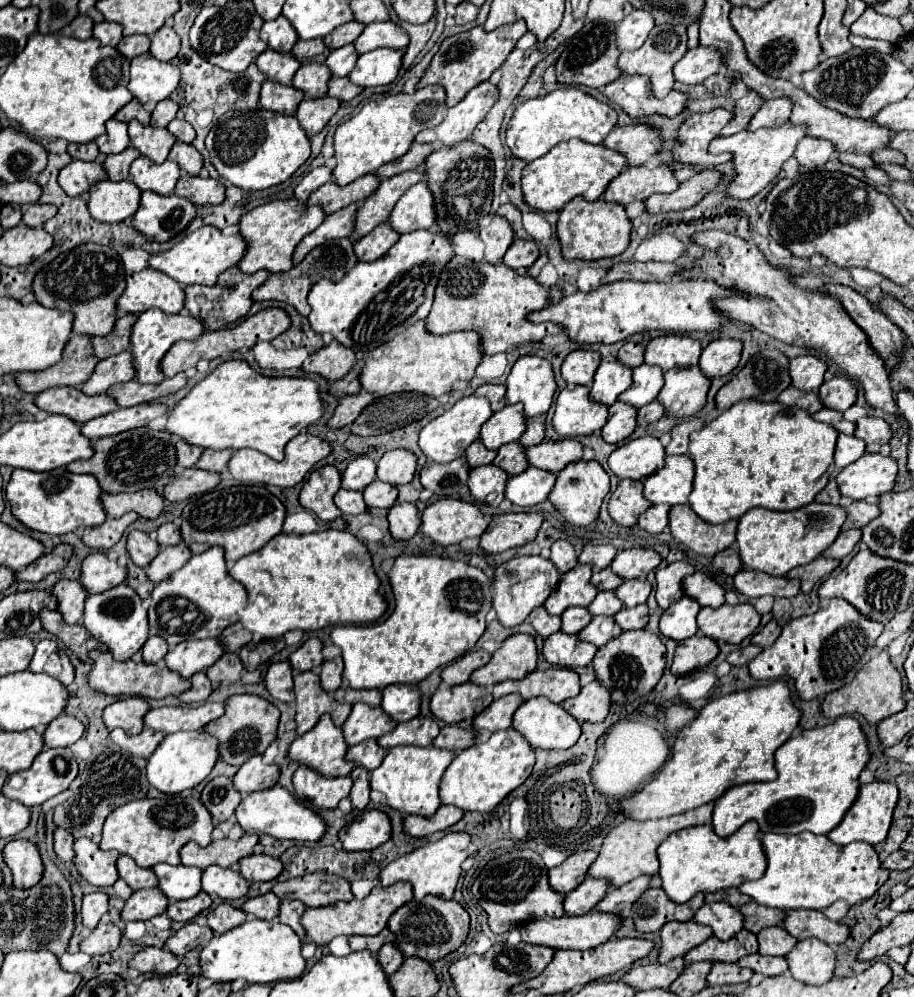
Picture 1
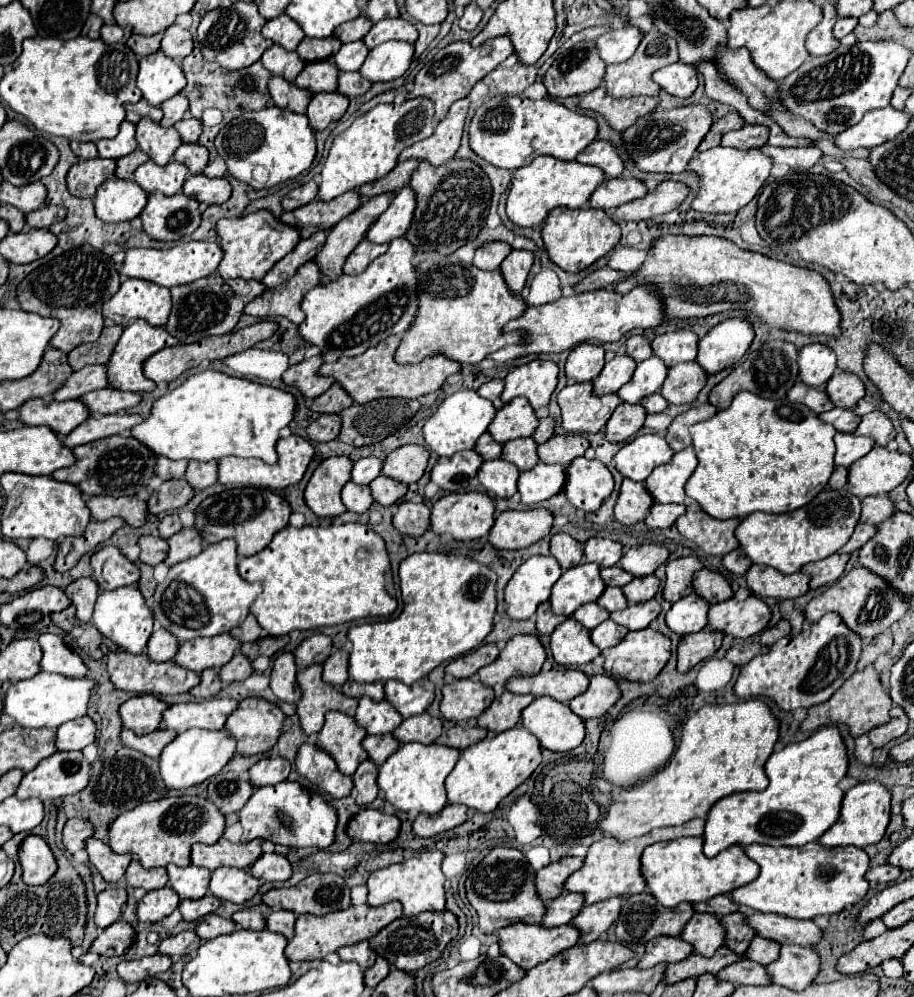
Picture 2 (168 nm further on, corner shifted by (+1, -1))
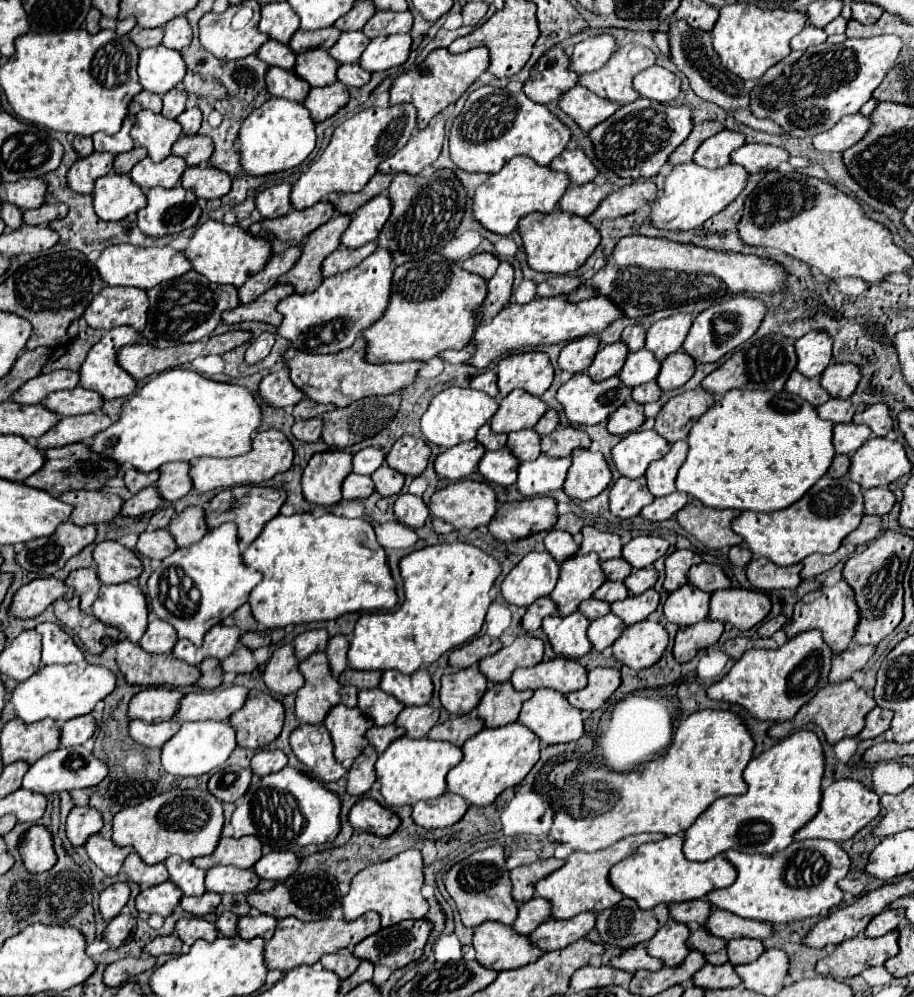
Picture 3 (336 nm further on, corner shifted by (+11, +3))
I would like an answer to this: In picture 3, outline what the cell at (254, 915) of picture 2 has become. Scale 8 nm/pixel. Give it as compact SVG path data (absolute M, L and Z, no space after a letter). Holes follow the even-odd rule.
M223 913L219 919L217 919L217 923L215 923L215 927L217 927L217 931L223 935L223 937L237 937L237 915L233 915L233 913Z

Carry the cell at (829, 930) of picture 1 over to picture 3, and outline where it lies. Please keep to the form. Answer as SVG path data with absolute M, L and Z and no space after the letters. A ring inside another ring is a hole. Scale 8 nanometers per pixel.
M713 909L709 919L705 921L705 929L713 937L721 937L725 941L739 937L765 939L773 935L771 925L757 925L757 921L741 921L741 917L733 917L733 913L721 913L721 909Z

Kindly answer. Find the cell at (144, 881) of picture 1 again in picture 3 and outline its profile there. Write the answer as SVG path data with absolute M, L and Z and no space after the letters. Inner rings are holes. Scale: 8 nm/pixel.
M131 853L125 859L123 871L129 875L131 881L135 881L135 883L139 883L143 887L153 887L153 885L163 883L163 881L169 879L167 867L163 863L159 863L159 865L147 865L147 863L141 861L141 857L137 857L137 853Z

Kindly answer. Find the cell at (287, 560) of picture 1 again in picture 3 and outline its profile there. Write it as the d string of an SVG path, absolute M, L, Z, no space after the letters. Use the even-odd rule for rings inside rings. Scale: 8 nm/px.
M293 513L291 517L277 515L243 551L243 561L263 573L263 581L251 591L249 597L259 629L329 621L353 611L385 611L399 603L397 583L391 577L385 551L377 543L373 525L367 519L347 519L333 513L325 513L321 517L313 517L311 513Z

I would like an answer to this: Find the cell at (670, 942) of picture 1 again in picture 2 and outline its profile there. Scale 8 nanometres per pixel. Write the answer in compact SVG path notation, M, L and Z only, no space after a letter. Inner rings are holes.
M661 935L661 937L655 937L647 943L647 951L645 951L645 955L637 967L647 969L647 967L655 967L657 963L683 961L691 953L693 953L693 947L687 941L683 941L681 937Z

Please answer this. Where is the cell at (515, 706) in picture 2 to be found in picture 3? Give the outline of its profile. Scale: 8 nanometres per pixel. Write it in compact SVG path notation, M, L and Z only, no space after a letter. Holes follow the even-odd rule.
M509 681L489 683L477 711L485 721L485 727L503 727L515 723L521 705L533 695L533 691L517 691Z

